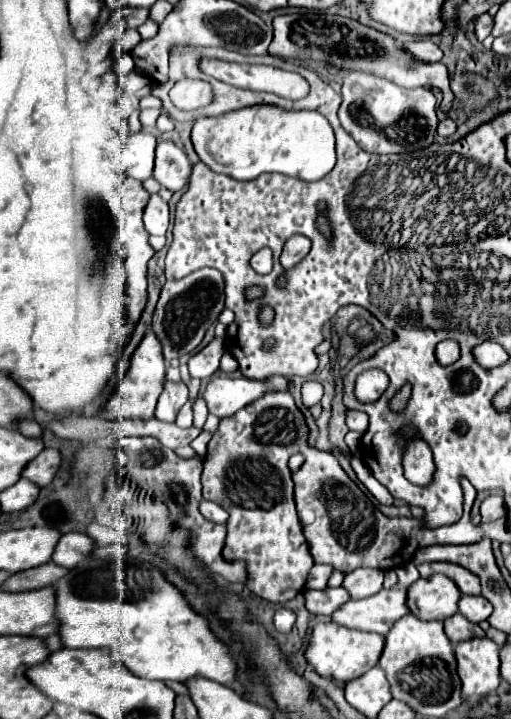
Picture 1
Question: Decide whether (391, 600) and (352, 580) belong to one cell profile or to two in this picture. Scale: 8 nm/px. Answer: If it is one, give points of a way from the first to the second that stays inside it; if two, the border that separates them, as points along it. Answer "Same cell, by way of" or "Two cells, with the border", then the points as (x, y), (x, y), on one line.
Two cells, with the border (350, 600), (365, 599), (366, 597), (370, 597), (370, 595), (375, 595), (376, 593), (378, 593), (378, 591), (381, 591), (383, 588)

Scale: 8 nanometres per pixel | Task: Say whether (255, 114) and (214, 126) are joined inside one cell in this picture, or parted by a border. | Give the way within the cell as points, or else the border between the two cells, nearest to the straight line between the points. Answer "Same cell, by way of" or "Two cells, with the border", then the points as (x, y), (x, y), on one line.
Same cell, by way of (234, 124)

